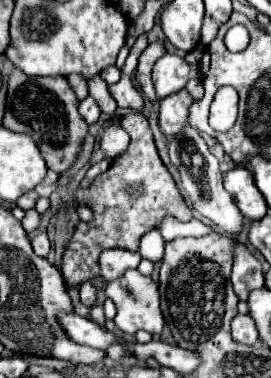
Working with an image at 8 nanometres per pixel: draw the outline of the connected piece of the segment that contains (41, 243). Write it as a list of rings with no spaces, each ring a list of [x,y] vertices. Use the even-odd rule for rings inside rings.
[[[38,232],[34,238],[32,238],[32,248],[38,256],[46,258],[48,250],[50,250],[50,240],[48,240],[48,234],[46,232]]]

